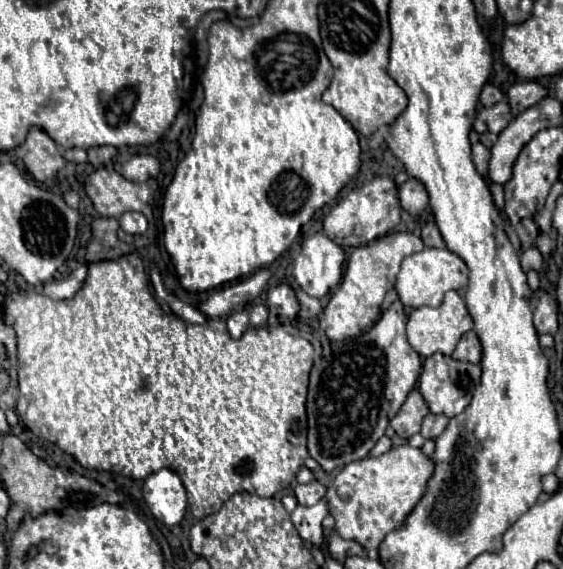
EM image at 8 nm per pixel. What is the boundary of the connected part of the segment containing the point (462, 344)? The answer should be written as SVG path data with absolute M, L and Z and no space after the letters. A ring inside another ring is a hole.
M469 330L457 344L455 352L453 352L455 360L463 360L463 362L471 362L479 364L481 360L481 342L477 338L477 334L473 330Z

